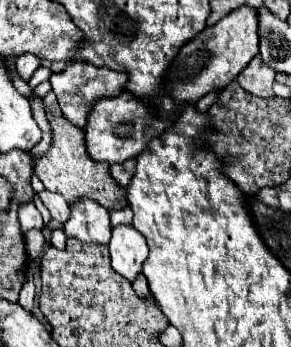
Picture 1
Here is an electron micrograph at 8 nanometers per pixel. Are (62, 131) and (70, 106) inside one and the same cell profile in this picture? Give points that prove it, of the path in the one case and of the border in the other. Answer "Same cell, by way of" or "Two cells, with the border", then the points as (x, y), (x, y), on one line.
Two cells, with the border (52, 92), (56, 95), (63, 117), (70, 124), (84, 130)

